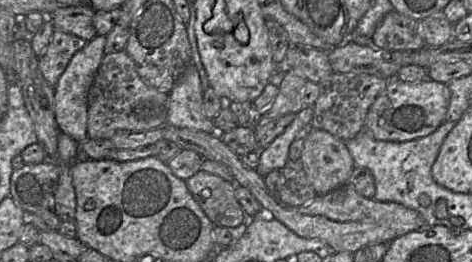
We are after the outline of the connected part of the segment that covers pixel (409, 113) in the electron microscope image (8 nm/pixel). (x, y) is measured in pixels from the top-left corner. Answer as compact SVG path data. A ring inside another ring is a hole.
M389 79L386 90L370 107L365 127L381 141L404 142L427 136L445 121L451 99L448 84L432 79L405 82Z

